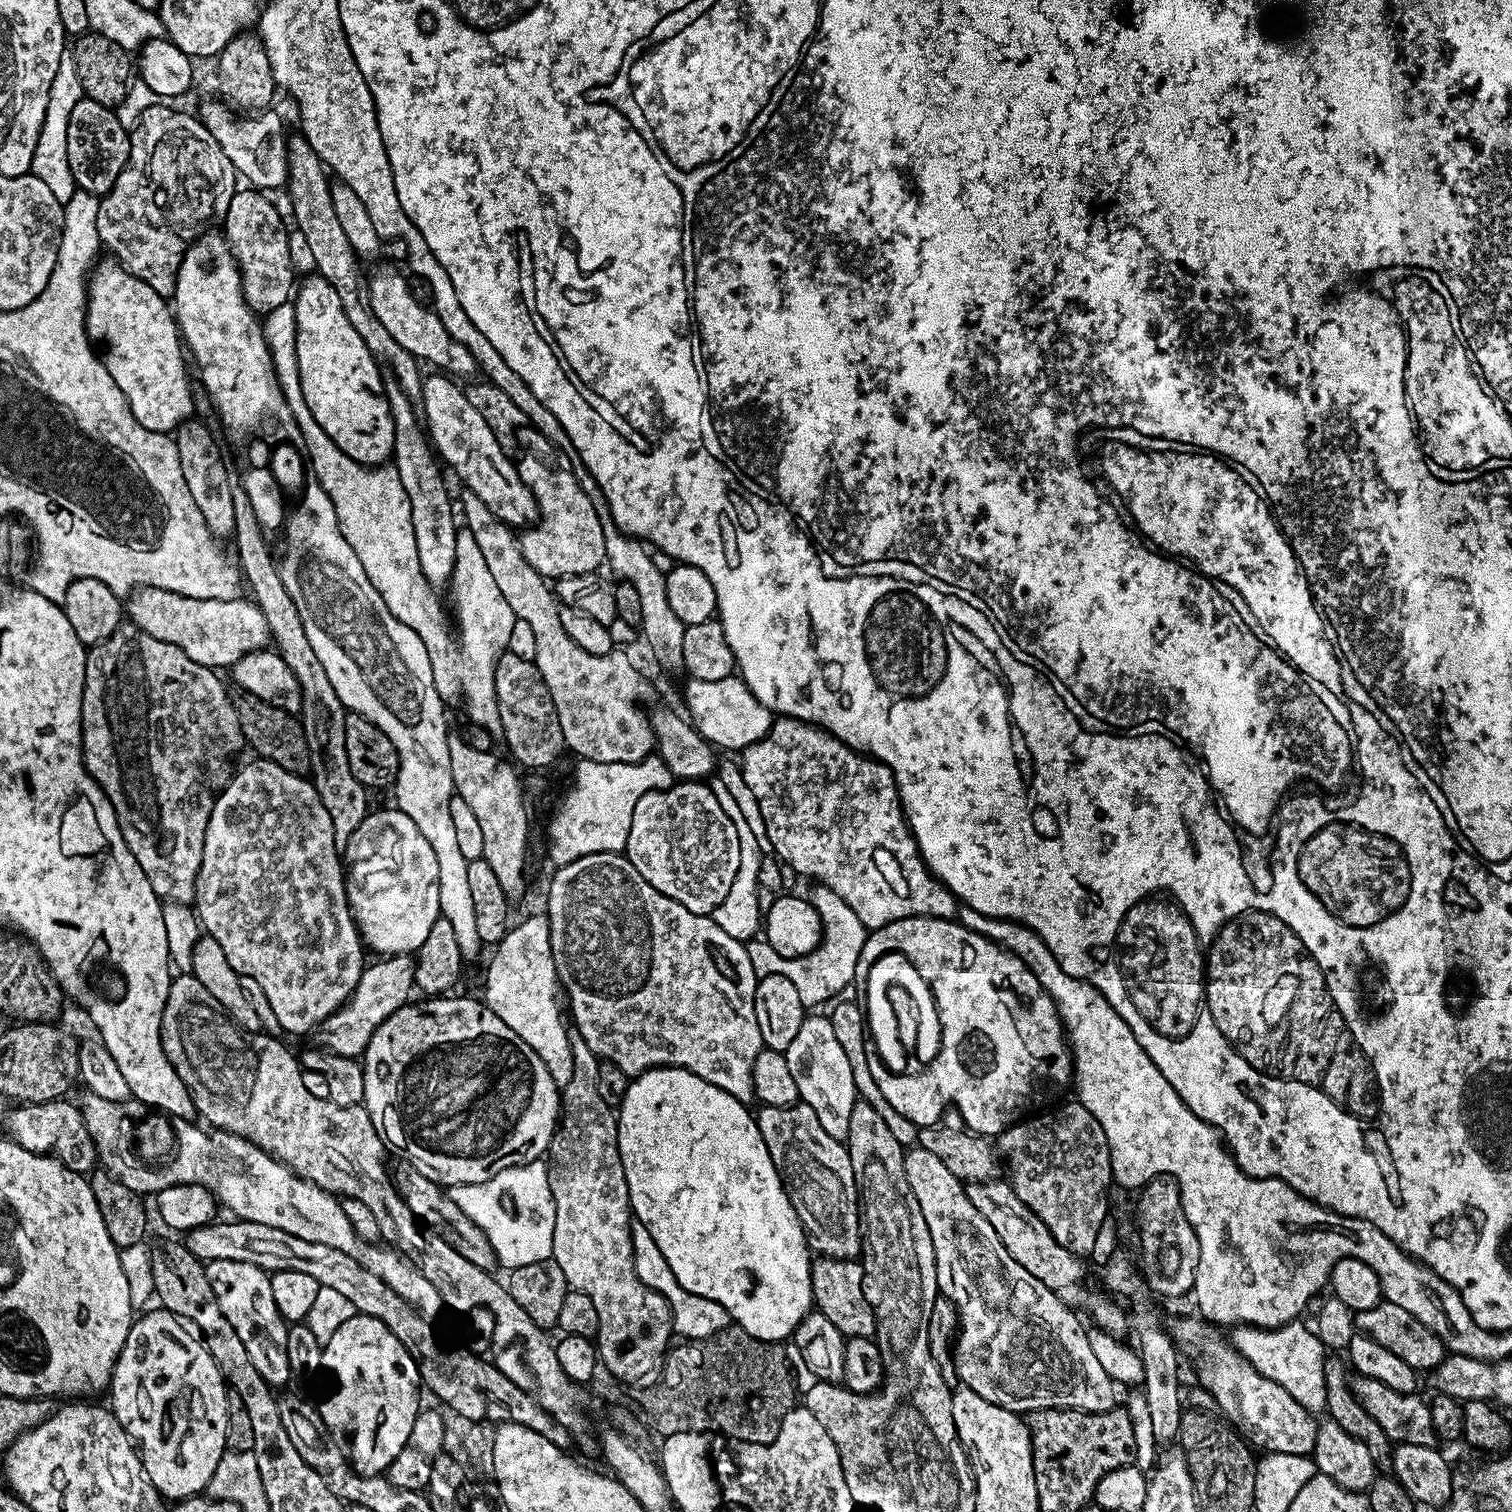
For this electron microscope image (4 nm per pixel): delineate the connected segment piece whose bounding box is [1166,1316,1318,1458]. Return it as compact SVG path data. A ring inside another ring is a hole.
M1180 1316L1166 1331L1181 1353L1196 1363L1196 1380L1213 1396L1217 1409L1225 1417L1236 1415L1235 1427L1253 1445L1265 1444L1268 1452L1311 1457L1316 1445L1317 1417L1308 1412L1278 1382L1266 1378L1227 1339L1220 1340L1215 1327L1203 1319Z

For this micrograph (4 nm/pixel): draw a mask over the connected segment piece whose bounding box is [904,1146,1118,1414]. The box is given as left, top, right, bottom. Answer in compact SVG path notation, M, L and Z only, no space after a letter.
M919 1146L905 1151L904 1165L906 1182L910 1182L914 1198L918 1198L922 1218L926 1218L926 1226L934 1242L939 1295L943 1299L945 1296L960 1315L960 1332L958 1328L954 1336L957 1381L986 1398L986 1402L994 1402L994 1406L1021 1414L1031 1414L1040 1408L1109 1412L1117 1407L1117 1381L1112 1379L1111 1372L1102 1370L1101 1353L1096 1353L1095 1346L1088 1341L1077 1313L1050 1289L1042 1286L1042 1282L1026 1270L1026 1266L1018 1266L1018 1262L1010 1258L1010 1250L1002 1246L998 1234L994 1234L994 1226L990 1226L990 1222L986 1222L986 1218L982 1218L980 1211L974 1207L974 1202L970 1202L965 1181L950 1174L950 1166L946 1166L938 1154L930 1154L930 1150Z

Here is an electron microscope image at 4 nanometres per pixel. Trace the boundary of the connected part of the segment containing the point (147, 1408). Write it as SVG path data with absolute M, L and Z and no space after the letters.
M145 1311L141 1320L140 1317L133 1319L130 1334L122 1346L115 1368L112 1369L110 1407L118 1422L132 1437L146 1474L150 1474L150 1482L154 1482L165 1501L179 1502L187 1500L189 1496L199 1496L207 1489L210 1478L227 1449L229 1389L214 1358L203 1343L185 1327L180 1317L173 1312L155 1311Z

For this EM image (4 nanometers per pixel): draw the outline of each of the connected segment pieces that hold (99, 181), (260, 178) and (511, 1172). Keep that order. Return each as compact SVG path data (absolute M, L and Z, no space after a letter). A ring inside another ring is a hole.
M81 97L71 110L66 132L67 161L77 189L99 196L107 193L129 160L131 145L131 133L120 124L115 109Z
M219 99L208 100L198 111L199 119L214 134L218 146L226 150L226 158L235 166L237 173L249 180L253 189L269 190L268 188L283 189L288 183L288 142L284 132L284 120L273 110L264 110L251 118L235 120L231 116L227 103ZM229 112L229 113L228 113ZM256 116L256 117L255 117ZM252 119L253 120L248 120Z
M543 1159L494 1174L486 1182L453 1184L446 1193L467 1218L482 1228L505 1269L552 1259L556 1211Z

